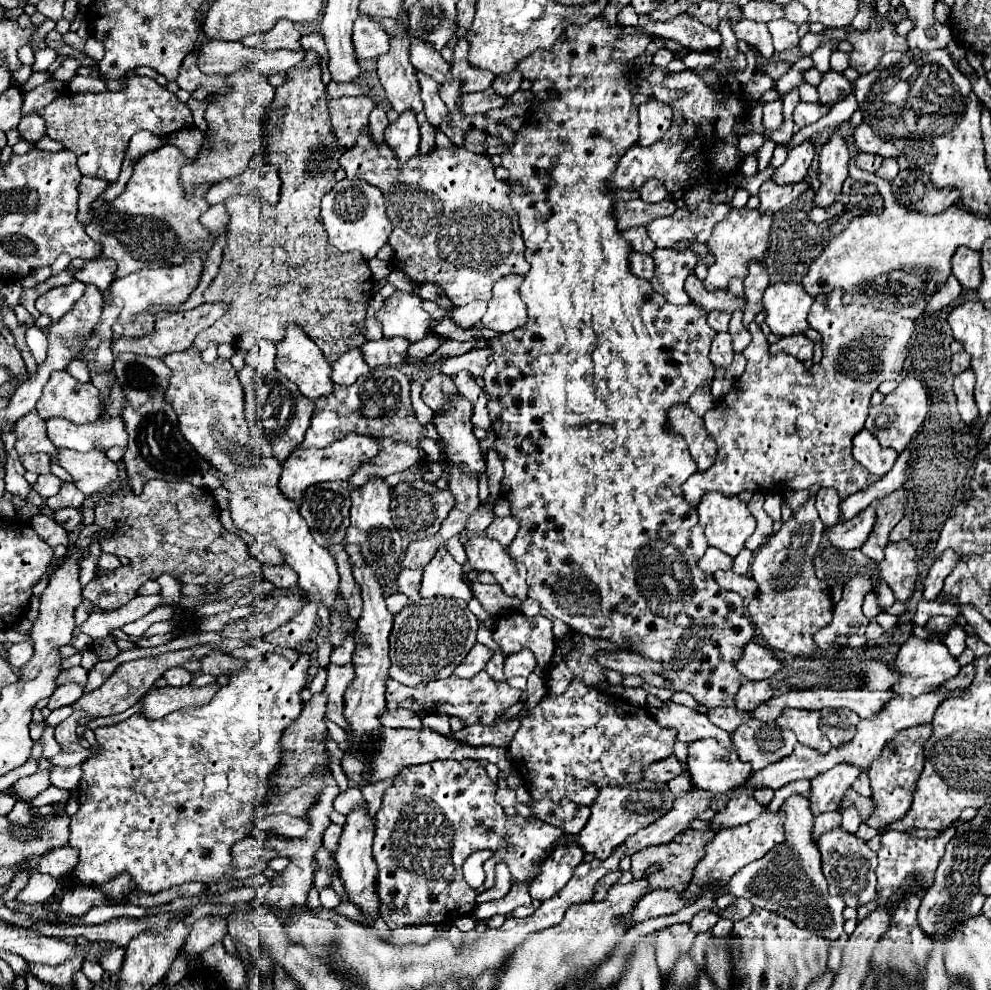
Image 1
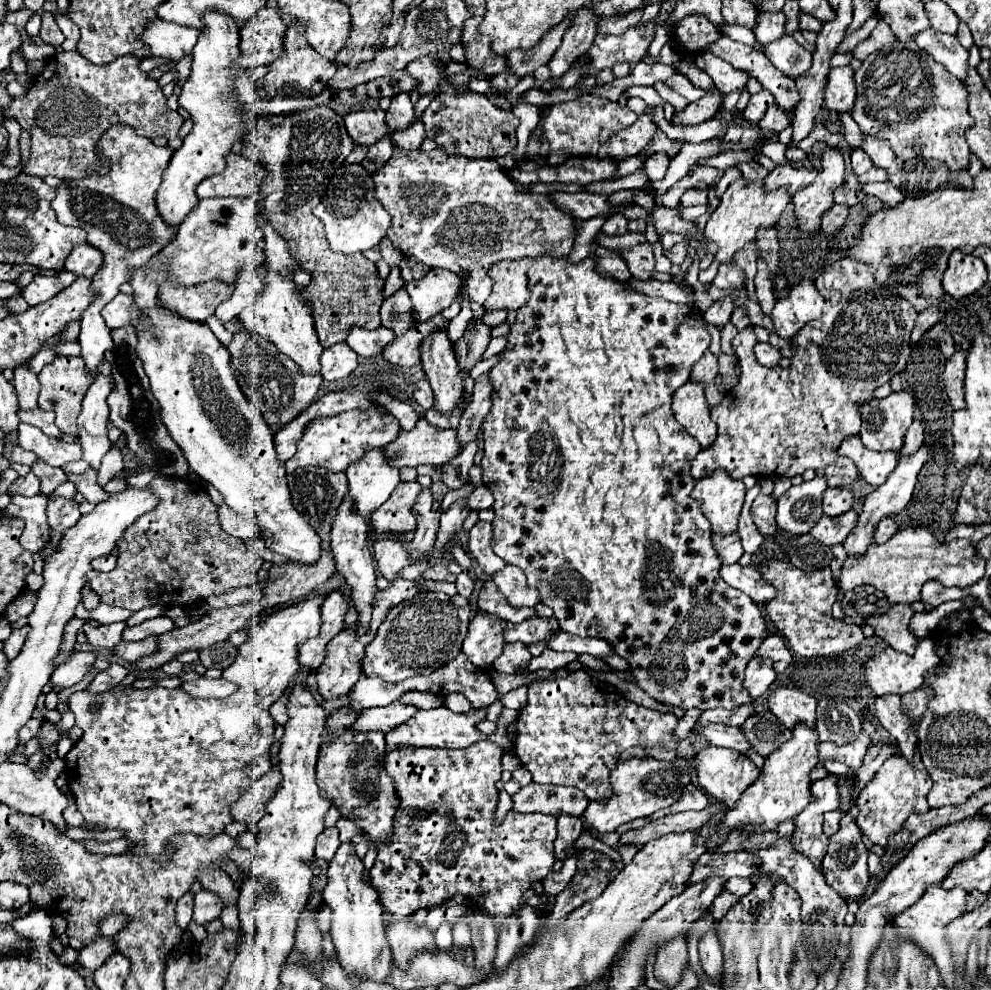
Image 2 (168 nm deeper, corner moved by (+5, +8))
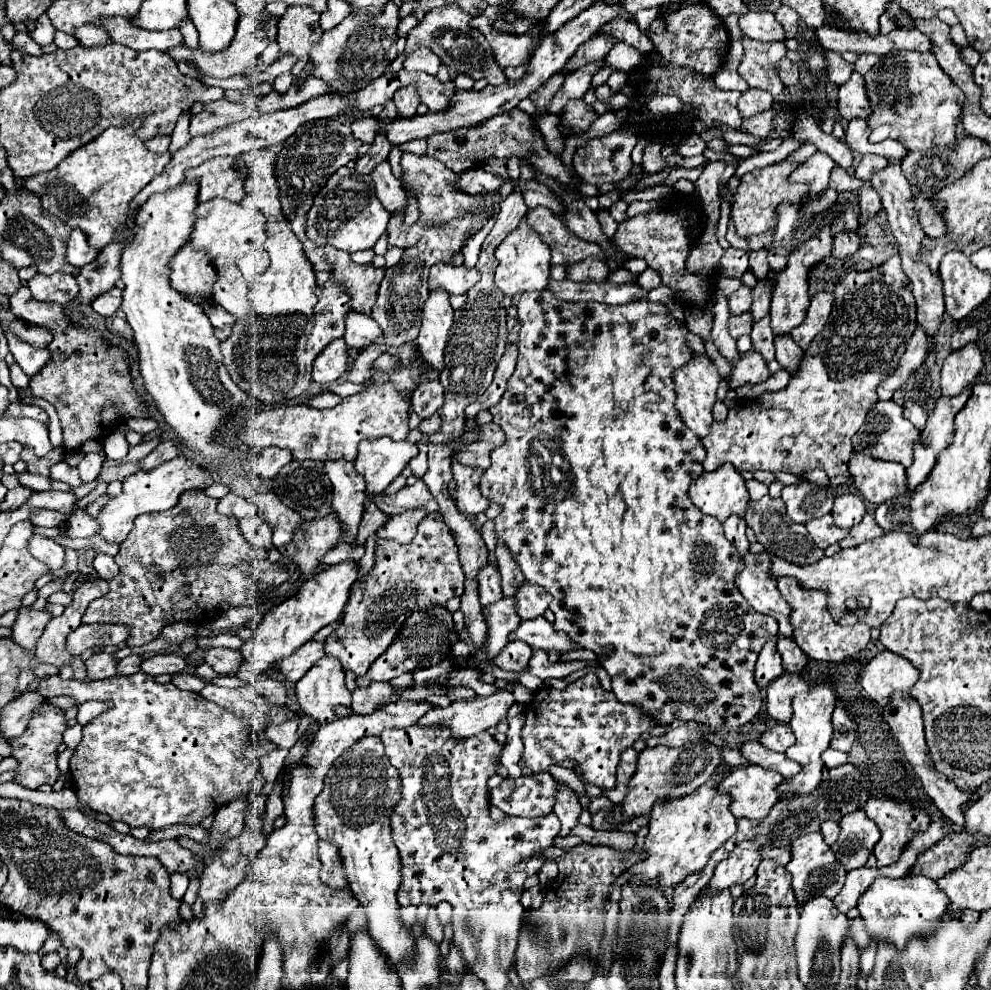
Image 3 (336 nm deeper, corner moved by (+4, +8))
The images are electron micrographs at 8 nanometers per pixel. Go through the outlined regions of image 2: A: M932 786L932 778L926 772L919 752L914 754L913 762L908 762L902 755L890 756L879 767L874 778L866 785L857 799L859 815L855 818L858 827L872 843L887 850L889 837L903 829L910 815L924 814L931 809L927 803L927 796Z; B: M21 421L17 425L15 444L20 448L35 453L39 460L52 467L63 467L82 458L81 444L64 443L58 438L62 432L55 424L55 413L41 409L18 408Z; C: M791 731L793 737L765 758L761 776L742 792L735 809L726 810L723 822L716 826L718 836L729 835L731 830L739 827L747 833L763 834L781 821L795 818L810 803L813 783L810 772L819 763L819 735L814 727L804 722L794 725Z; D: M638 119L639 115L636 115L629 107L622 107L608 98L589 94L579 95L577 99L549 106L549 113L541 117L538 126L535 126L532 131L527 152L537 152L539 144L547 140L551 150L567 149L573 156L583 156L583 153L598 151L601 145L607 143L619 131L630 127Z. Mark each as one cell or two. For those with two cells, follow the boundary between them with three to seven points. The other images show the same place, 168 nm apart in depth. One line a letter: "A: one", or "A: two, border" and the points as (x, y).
A: one
B: two, border (21, 422), (34, 424), (47, 435), (57, 438)
C: one
D: one

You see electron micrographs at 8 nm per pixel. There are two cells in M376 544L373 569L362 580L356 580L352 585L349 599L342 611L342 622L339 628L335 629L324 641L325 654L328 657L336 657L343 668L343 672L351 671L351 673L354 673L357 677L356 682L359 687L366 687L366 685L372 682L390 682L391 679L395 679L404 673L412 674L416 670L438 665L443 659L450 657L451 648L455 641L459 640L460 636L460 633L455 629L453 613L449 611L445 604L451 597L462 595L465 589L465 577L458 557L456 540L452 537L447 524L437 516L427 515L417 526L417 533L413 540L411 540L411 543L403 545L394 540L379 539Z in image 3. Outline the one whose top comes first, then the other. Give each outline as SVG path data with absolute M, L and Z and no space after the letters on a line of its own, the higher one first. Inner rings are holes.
M428 515L424 517L409 544L403 545L388 539L379 539L376 544L373 569L362 580L356 580L352 585L349 599L342 611L342 622L324 641L325 654L328 657L336 657L343 672L351 671L357 678L365 675L372 662L389 648L406 618L432 604L445 606L451 597L462 595L465 589L464 571L460 565L456 540L441 518Z
M432 604L428 608L415 611L401 624L389 648L372 662L365 675L356 679L357 685L366 687L372 682L390 682L404 673L412 674L416 670L438 665L443 659L450 657L451 648L455 641L459 640L459 636L453 613L446 606Z

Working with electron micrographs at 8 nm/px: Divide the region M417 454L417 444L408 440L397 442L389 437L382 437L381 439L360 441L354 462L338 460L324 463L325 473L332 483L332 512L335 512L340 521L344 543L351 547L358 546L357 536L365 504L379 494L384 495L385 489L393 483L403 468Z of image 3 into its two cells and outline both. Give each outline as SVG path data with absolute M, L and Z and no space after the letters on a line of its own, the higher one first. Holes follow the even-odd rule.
M382 437L360 441L354 468L365 481L368 498L384 495L385 489L417 454L417 444L408 440L397 442Z
M338 460L324 463L325 473L332 483L332 512L341 524L344 543L358 546L357 536L368 503L363 477L356 473L354 462Z

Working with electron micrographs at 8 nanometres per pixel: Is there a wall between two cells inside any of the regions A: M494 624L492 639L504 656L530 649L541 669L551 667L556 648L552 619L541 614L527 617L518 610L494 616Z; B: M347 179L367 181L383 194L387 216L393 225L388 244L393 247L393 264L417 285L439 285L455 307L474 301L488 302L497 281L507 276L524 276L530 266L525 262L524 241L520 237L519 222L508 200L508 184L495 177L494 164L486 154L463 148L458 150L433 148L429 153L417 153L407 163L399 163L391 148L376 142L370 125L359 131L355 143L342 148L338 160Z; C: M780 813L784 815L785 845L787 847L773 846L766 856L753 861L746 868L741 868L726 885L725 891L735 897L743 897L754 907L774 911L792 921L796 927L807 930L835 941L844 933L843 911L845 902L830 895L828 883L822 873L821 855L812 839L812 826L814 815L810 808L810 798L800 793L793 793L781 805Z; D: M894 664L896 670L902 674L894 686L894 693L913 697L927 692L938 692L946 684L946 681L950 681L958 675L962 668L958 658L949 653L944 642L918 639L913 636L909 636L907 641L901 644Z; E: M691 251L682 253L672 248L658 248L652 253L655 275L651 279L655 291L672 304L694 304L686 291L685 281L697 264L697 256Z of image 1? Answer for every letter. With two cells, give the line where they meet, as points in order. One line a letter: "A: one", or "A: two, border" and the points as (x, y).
A: one
B: one
C: one
D: one
E: one

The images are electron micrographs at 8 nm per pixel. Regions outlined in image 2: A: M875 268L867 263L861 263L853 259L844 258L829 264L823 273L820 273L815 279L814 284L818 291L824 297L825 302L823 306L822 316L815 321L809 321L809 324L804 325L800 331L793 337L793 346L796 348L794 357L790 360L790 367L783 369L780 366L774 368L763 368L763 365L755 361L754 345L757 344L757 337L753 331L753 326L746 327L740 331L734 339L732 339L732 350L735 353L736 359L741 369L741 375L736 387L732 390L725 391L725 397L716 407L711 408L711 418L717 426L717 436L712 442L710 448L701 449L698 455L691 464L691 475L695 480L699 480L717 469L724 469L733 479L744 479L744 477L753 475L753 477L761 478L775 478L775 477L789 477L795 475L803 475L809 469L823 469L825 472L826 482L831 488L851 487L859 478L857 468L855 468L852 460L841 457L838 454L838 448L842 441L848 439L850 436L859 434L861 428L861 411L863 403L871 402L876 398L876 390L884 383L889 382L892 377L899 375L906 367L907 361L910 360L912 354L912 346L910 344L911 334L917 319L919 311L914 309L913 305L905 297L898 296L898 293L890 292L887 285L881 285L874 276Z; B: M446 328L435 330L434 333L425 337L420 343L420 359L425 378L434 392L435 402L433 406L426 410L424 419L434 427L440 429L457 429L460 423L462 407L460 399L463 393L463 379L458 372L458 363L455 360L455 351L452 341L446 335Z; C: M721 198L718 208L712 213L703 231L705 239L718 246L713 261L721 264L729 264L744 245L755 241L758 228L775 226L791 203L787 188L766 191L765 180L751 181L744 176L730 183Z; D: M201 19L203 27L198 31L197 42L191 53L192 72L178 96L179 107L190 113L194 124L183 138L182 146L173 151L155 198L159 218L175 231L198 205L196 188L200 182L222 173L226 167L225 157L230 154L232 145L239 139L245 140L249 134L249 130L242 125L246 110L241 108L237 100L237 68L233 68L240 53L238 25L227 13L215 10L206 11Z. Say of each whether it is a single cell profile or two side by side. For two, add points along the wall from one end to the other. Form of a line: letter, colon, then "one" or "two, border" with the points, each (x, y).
A: one
B: two, border (431, 407), (441, 411), (449, 411), (460, 407)
C: one
D: one

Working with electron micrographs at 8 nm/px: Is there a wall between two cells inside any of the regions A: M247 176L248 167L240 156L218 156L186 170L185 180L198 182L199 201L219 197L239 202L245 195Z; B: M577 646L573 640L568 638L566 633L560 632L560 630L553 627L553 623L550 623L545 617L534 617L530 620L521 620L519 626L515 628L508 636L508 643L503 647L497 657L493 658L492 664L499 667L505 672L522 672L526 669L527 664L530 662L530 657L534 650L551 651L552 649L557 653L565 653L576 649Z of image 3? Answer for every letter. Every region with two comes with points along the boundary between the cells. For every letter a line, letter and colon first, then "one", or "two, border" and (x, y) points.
A: one
B: two, border (508, 641), (523, 641), (534, 649)

